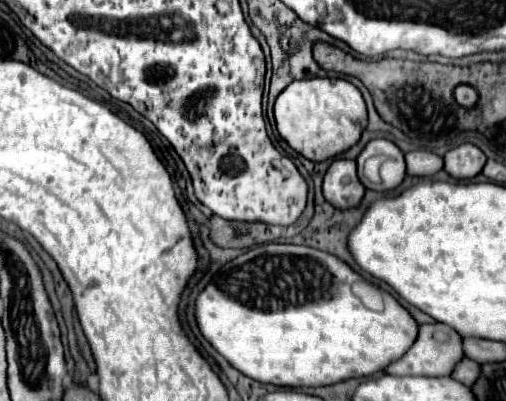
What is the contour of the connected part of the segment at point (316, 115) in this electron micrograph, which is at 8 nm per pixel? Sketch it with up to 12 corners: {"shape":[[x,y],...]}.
{"shape":[[344,79],[290,83],[280,137],[310,161],[360,141],[362,93]]}

